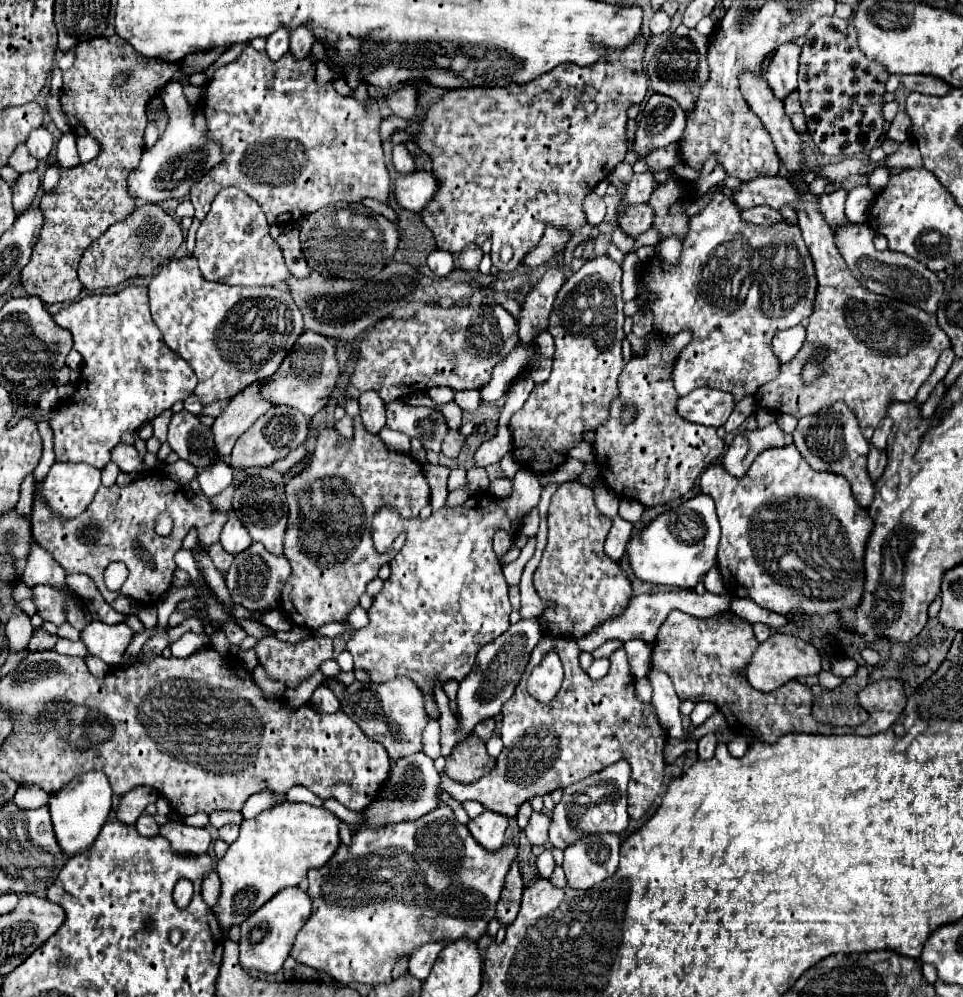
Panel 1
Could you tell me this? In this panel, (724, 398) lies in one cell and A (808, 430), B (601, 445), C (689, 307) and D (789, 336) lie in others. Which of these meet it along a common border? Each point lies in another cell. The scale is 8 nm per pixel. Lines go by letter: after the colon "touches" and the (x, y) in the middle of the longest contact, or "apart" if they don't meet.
A: apart
B: touches (691, 420)
C: touches (712, 388)
D: apart

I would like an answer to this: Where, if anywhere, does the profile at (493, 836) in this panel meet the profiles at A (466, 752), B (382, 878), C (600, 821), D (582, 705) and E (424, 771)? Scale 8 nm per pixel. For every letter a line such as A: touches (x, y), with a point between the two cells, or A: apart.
A: apart
B: touches (481, 844)
C: apart
D: touches (498, 812)
E: apart

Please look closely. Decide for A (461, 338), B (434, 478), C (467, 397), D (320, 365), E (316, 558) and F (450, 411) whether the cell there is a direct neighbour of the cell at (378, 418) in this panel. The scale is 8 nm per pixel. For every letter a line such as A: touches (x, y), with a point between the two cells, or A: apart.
A: touches (376, 392)
B: apart
C: apart
D: apart
E: touches (365, 428)
F: apart

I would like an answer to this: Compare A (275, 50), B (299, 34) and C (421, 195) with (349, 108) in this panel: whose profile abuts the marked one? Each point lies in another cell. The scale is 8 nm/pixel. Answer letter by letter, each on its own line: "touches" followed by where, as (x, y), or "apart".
A: touches (271, 58)
B: touches (297, 56)
C: touches (392, 192)

